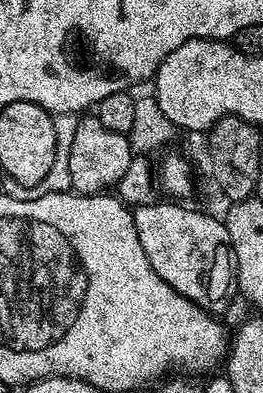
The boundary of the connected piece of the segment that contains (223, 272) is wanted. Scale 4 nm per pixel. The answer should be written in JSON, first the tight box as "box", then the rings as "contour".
{"box":[134,202,236,314],"contour":[[[179,202],[140,204],[134,209],[135,229],[149,258],[149,266],[177,294],[212,314],[222,313],[236,287],[235,262],[229,234],[219,216],[202,216],[195,208],[182,208]]]}

